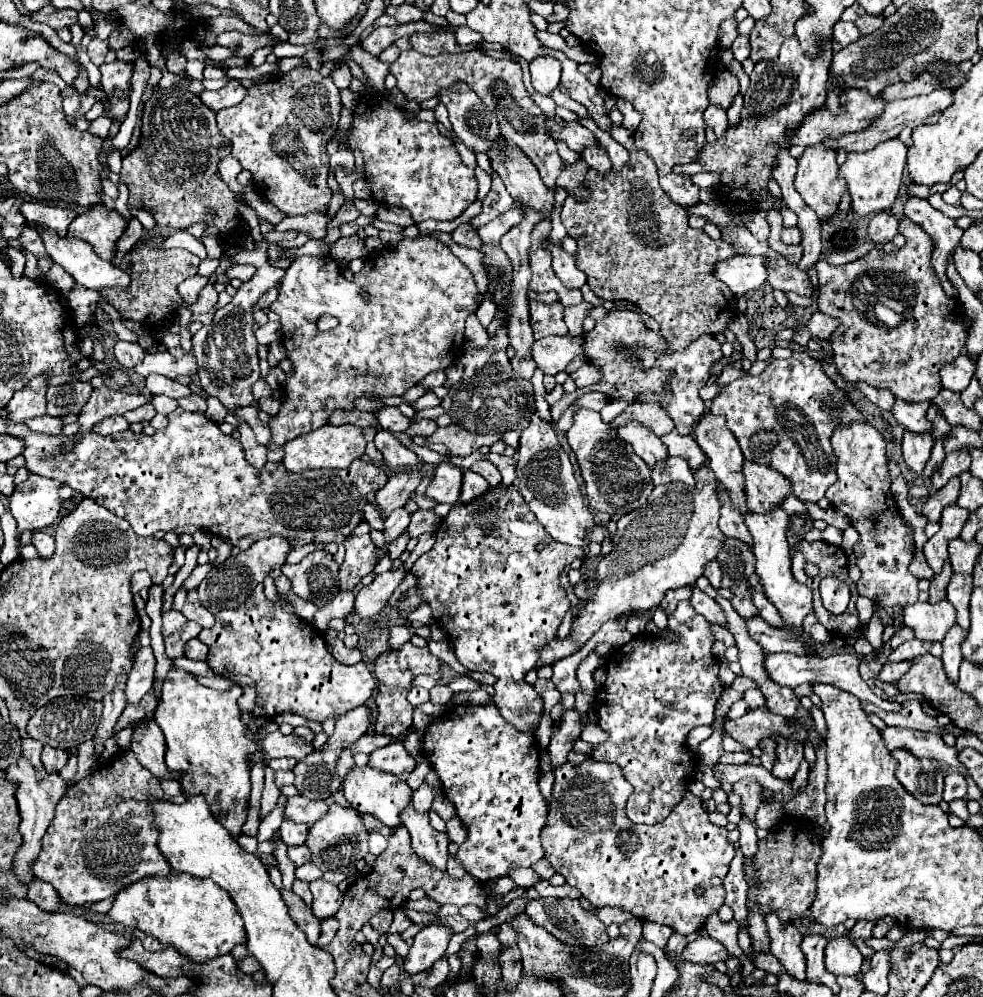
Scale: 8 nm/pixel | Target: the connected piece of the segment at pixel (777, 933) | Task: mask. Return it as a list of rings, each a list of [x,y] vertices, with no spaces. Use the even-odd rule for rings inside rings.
[[[777,913],[767,915],[767,929],[771,937],[771,953],[781,965],[799,981],[805,979],[805,957],[799,949],[801,933],[793,923],[783,923]]]

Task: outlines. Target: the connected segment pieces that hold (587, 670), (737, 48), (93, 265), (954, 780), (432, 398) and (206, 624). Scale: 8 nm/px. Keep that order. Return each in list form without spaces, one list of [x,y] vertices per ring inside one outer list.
[[[593,651],[587,655],[587,659],[579,665],[577,669],[577,679],[581,683],[581,689],[583,693],[589,693],[589,695],[595,695],[597,693],[597,683],[593,681],[593,671],[601,667],[601,657],[595,655]]]
[[[738,35],[738,37],[731,46],[731,50],[733,52],[735,59],[742,63],[745,59],[749,57],[751,52],[749,36]]]
[[[41,229],[39,233],[45,241],[45,249],[47,249],[49,257],[55,263],[59,263],[79,285],[83,285],[87,289],[93,289],[93,291],[105,291],[105,289],[115,289],[115,287],[127,289],[129,287],[129,273],[125,273],[123,269],[117,269],[111,261],[101,259],[87,241],[67,239],[67,237],[61,239],[61,237],[57,237],[57,233],[53,233],[49,229]]]
[[[947,773],[945,775],[945,791],[943,799],[949,803],[953,799],[963,799],[967,795],[967,781],[959,773]]]
[[[427,391],[423,397],[419,397],[417,401],[415,401],[415,411],[419,411],[419,409],[425,409],[425,407],[437,407],[439,405],[439,397],[433,393],[433,391]]]
[[[187,602],[181,612],[188,620],[195,621],[203,628],[209,628],[215,624],[214,615],[202,605],[195,605]]]

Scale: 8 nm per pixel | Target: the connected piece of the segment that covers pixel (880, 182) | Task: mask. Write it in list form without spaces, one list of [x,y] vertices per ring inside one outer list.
[[[889,139],[865,153],[849,153],[847,161],[839,167],[839,177],[845,179],[847,189],[851,193],[851,209],[859,217],[891,209],[901,187],[905,161],[907,161],[907,147],[899,139]]]

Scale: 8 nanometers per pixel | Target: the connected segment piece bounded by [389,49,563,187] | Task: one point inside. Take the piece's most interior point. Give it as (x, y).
(499, 84)

